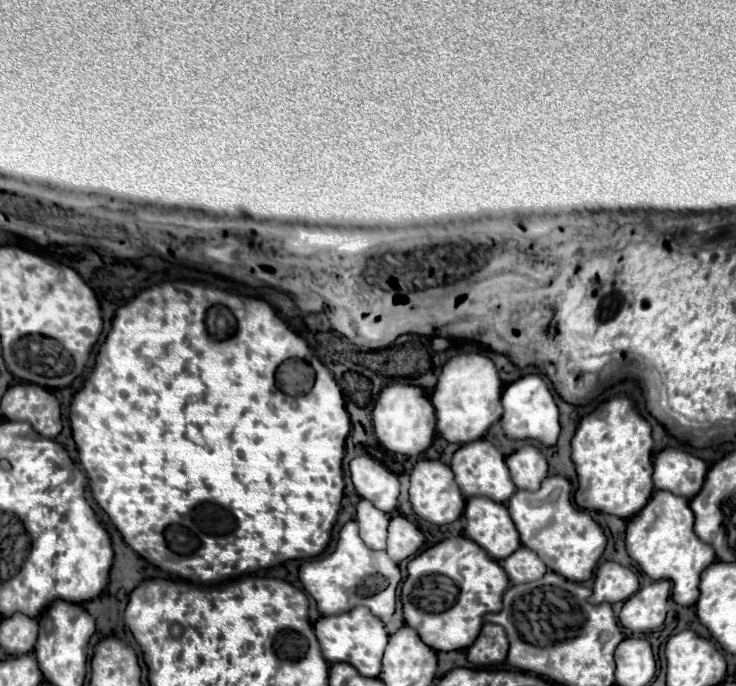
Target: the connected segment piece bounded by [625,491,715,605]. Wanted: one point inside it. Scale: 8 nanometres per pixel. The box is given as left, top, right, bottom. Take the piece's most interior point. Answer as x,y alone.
660,538

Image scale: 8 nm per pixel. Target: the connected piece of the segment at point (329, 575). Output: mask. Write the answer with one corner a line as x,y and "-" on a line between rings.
347,521
339,531
339,541
333,553
313,557
299,567
299,581
305,591
315,599
321,615
339,615
357,605
367,607
375,617
391,617
397,605
397,585
401,571
397,563
385,553
369,549
357,531
355,521

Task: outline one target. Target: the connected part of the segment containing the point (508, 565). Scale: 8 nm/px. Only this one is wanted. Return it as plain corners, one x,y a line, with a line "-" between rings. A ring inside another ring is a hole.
519,547
513,555
505,557
501,561
505,573
509,575
509,581
513,585
517,583
529,583
539,579
541,575
545,575
547,567
545,563
539,559
539,555
535,551
531,551
529,547

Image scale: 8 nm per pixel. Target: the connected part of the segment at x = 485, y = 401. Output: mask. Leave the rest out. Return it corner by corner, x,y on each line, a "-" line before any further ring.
461,351
455,357
449,357
441,367
435,391
431,393
431,403
437,411
437,431
451,443
481,439
503,413
501,395
503,383
491,357
477,351

